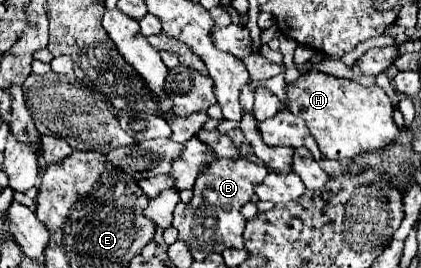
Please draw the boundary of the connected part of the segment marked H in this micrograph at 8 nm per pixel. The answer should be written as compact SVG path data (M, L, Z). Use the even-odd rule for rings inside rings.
M311 69L293 85L287 85L289 111L305 119L319 151L327 159L345 161L363 153L387 149L401 129L393 121L393 105L385 91L377 85L363 87L355 81L333 77L329 73Z

